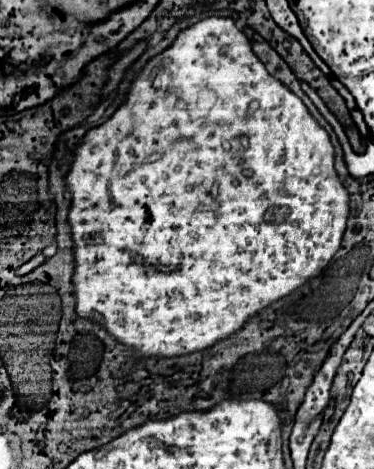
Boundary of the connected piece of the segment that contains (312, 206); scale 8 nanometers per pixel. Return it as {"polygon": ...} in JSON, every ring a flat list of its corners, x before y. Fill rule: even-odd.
{"polygon":[[213,16,183,30,171,48,155,56,143,68,131,86,127,102,109,118,109,122,87,132,67,174,67,188,73,194,69,224,73,230,77,264,73,276,77,314,83,318,93,318,95,322,103,324,121,344,147,356,191,354,231,336,249,320,251,314,257,314,261,308,291,294,309,278,317,276,339,250,349,216,349,194,337,178,333,154,329,134,315,122,305,104,265,70,261,60,253,54,247,36,237,30,231,18],[221,182,227,182,227,202,213,202,211,216,199,216,201,200,205,200,209,190,213,196]]}

